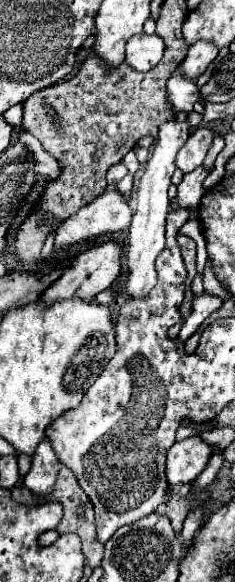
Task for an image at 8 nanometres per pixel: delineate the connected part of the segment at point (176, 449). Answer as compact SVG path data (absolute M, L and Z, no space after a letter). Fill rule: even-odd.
M199 435L177 441L167 451L165 477L169 483L169 491L175 493L181 485L195 481L199 473L207 467L211 453L213 453L213 447L205 443Z

